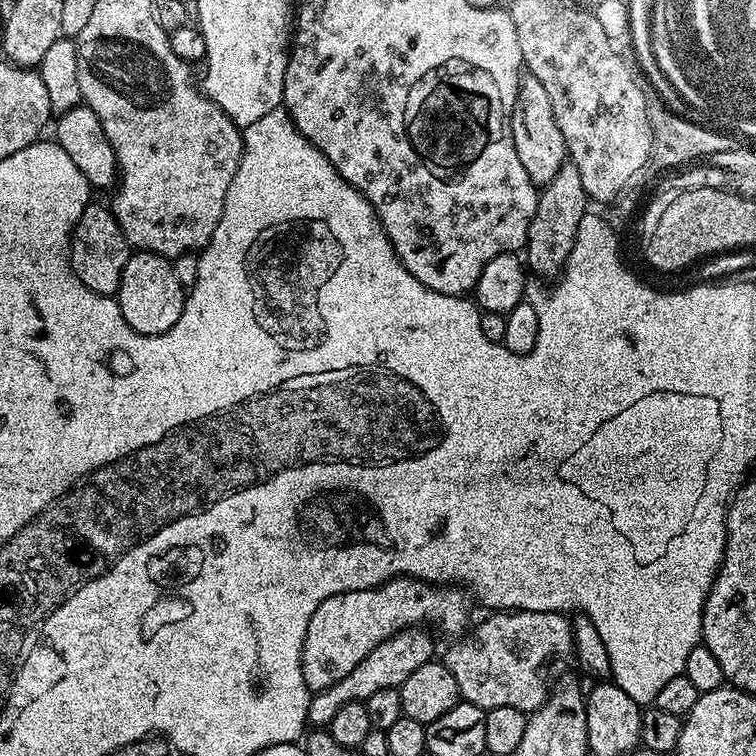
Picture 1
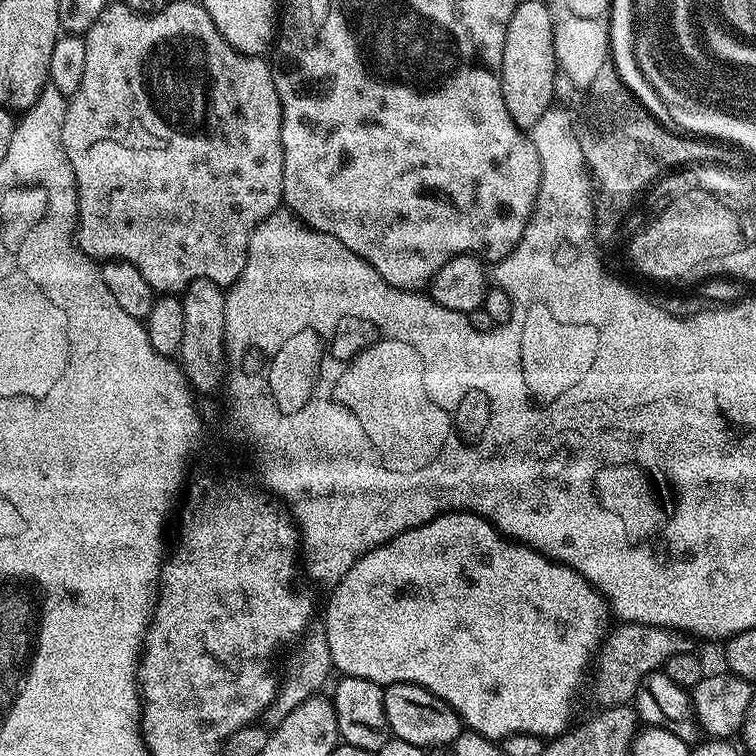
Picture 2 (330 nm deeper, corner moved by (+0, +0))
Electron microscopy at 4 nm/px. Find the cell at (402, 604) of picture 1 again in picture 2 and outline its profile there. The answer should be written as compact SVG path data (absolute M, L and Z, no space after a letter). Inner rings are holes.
M443 512L430 522L398 534L390 542L370 550L350 570L335 581L336 589L324 612L322 639L328 645L333 669L354 678L366 678L381 686L389 684L417 684L430 690L456 711L465 729L477 732L493 742L505 740L512 732L555 738L569 731L572 720L572 699L584 680L584 671L593 663L598 649L609 631L610 605L578 570L569 564L557 564L540 552L519 543L500 532L485 516L477 512Z

